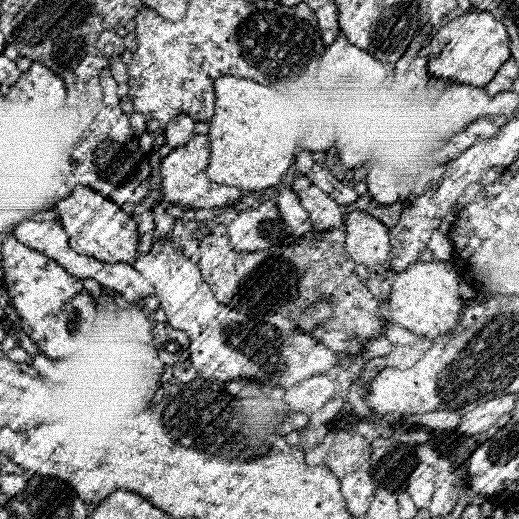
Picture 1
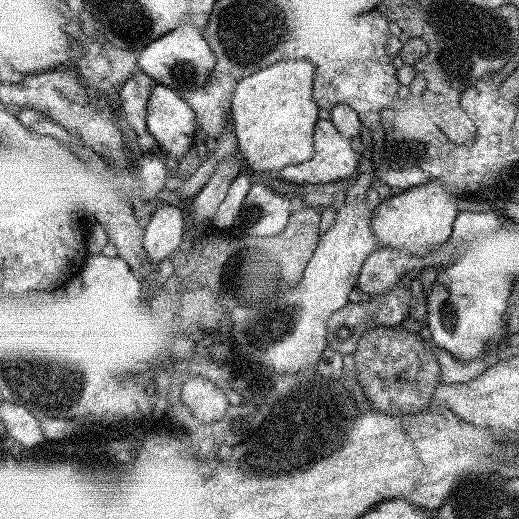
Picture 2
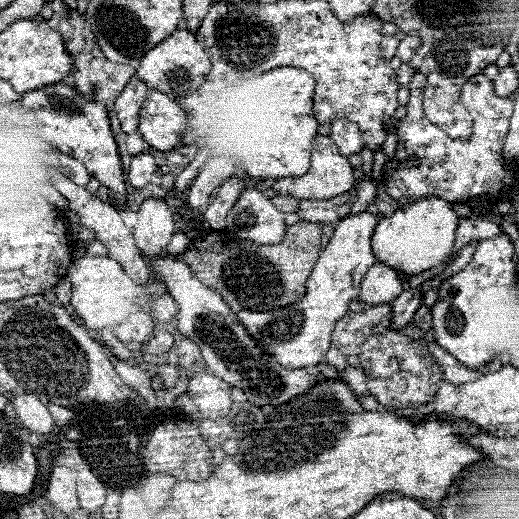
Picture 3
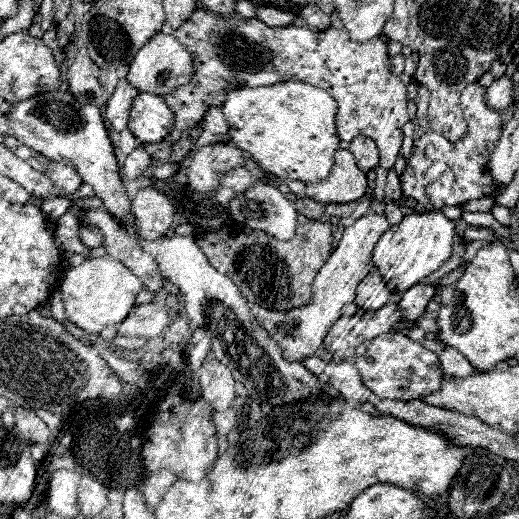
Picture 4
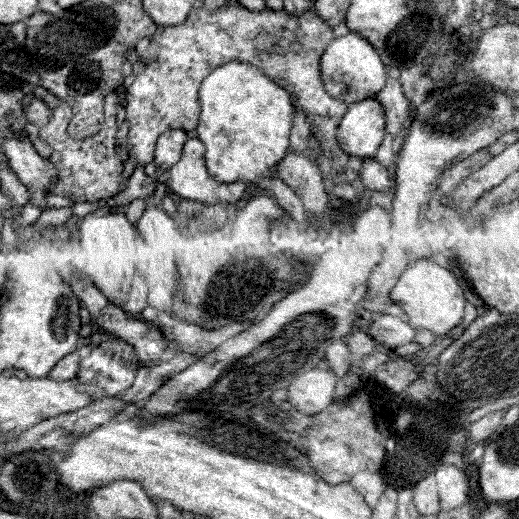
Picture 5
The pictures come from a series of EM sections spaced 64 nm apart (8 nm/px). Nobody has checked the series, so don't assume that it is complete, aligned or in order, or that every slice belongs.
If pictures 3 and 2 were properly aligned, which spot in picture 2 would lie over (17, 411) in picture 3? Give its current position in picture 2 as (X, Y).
(5, 423)

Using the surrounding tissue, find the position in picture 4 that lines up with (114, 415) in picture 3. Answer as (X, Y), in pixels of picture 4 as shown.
(116, 418)

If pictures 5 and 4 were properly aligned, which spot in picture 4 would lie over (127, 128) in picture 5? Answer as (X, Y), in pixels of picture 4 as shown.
(406, 132)

